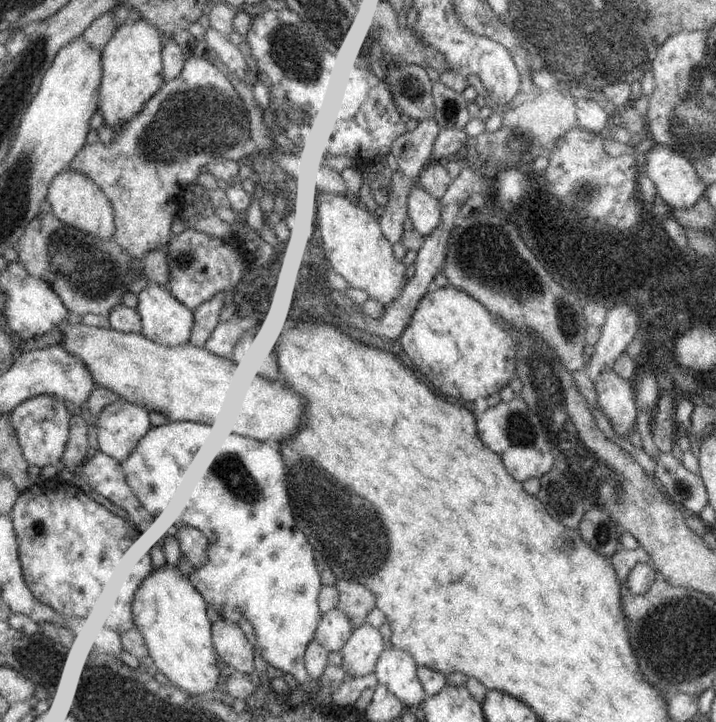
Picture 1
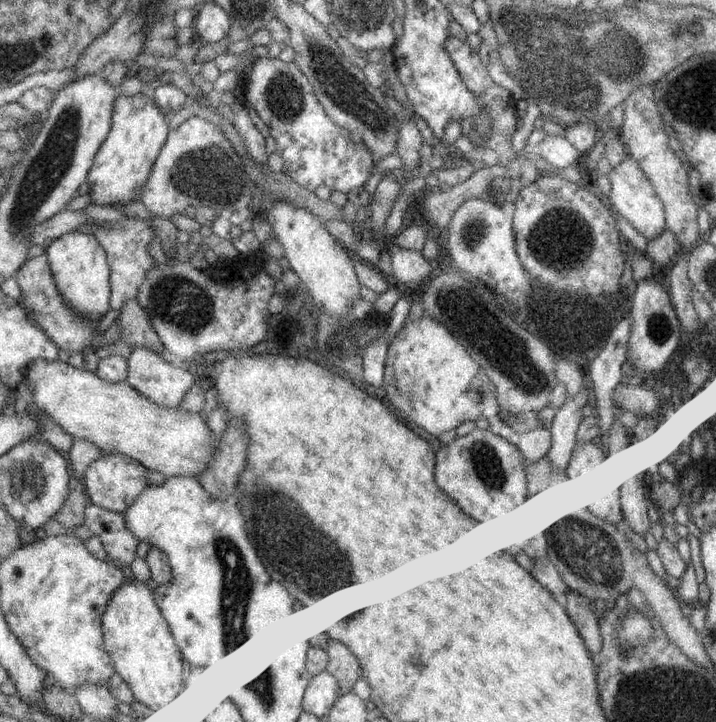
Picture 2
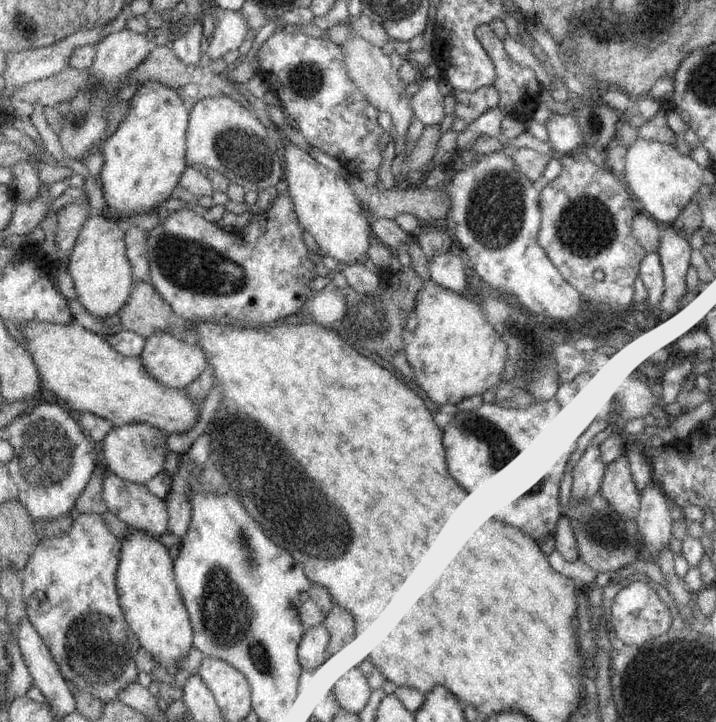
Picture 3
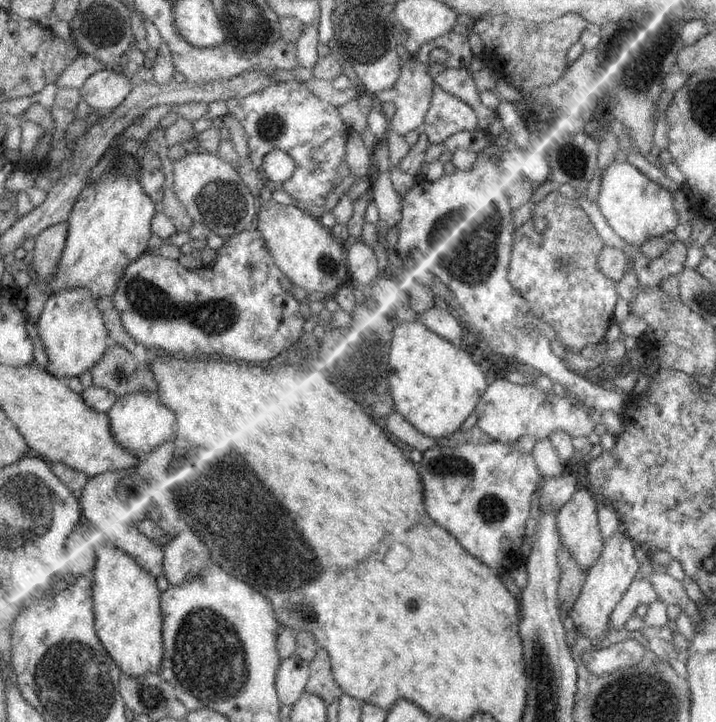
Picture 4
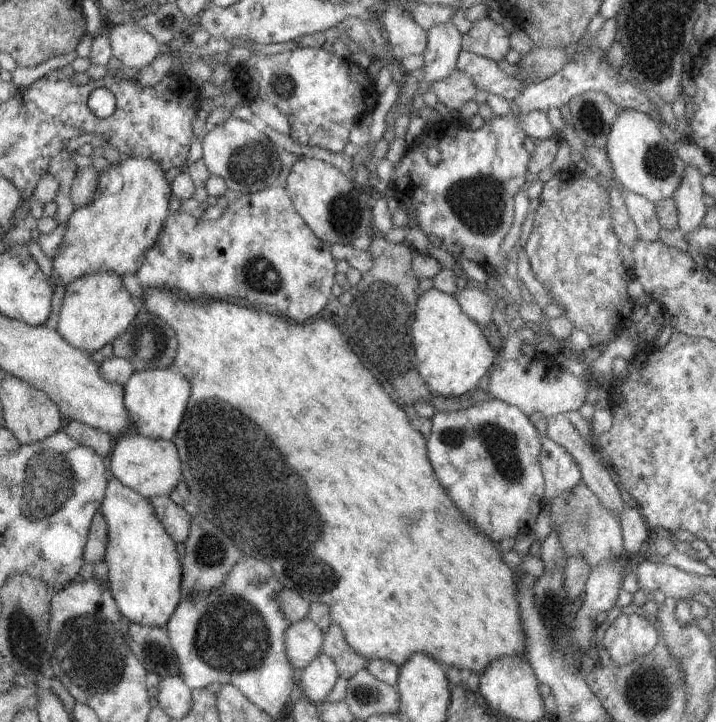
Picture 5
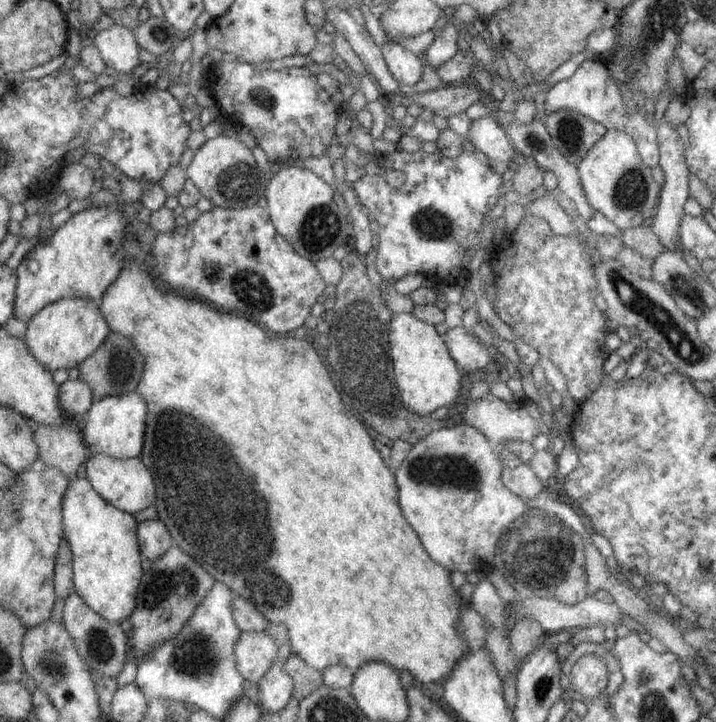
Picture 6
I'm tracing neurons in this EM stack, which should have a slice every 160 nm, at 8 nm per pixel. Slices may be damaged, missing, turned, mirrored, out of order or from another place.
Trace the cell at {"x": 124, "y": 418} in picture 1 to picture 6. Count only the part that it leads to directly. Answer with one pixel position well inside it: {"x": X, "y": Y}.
{"x": 125, "y": 484}

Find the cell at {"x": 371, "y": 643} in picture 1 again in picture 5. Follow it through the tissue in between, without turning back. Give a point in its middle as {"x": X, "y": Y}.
{"x": 317, "y": 678}

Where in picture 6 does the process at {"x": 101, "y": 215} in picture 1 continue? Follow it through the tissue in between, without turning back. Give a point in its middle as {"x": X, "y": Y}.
{"x": 63, "y": 334}

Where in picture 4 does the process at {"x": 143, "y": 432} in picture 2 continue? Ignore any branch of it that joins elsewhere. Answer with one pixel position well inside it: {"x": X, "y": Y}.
{"x": 56, "y": 425}

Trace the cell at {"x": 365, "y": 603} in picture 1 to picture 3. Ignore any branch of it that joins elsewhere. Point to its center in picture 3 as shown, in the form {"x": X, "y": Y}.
{"x": 339, "y": 624}

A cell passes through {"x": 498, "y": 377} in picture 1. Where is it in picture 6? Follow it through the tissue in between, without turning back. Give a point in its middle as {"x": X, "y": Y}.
{"x": 427, "y": 376}

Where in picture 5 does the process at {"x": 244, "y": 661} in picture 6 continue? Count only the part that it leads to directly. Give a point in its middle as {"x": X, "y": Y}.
{"x": 302, "y": 640}

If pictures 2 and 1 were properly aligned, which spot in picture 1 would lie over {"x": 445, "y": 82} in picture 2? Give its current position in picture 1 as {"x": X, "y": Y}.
{"x": 459, "y": 35}

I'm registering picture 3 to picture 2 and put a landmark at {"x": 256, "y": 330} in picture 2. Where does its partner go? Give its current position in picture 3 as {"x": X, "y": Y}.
{"x": 279, "y": 303}

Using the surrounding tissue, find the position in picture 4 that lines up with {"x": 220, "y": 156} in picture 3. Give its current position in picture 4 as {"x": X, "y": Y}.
{"x": 198, "y": 203}

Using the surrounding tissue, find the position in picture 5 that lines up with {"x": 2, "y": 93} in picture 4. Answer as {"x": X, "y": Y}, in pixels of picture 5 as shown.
{"x": 33, "y": 53}

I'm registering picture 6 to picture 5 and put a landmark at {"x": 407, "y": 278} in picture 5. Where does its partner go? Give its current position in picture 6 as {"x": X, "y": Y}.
{"x": 388, "y": 302}

